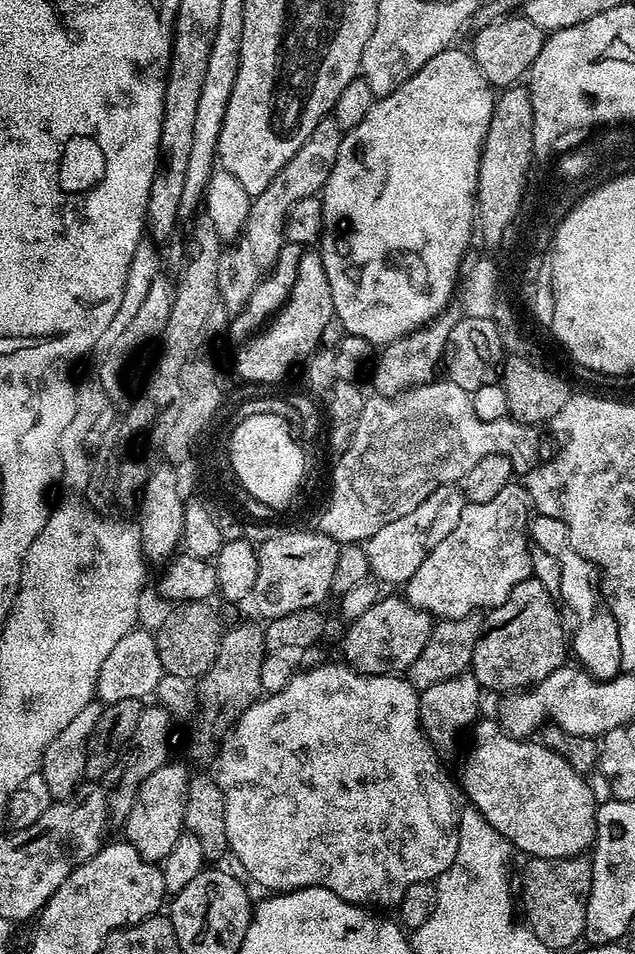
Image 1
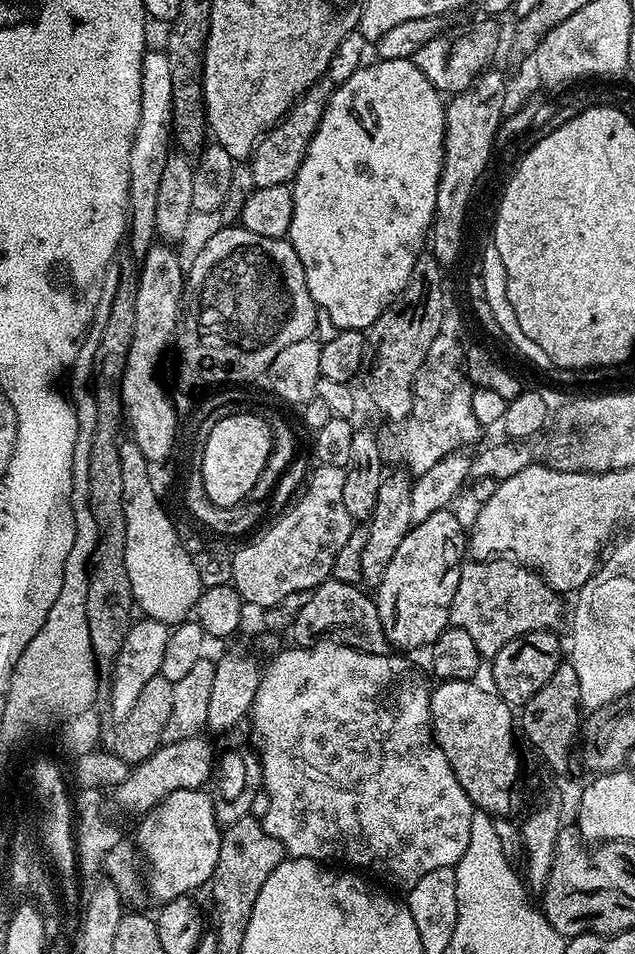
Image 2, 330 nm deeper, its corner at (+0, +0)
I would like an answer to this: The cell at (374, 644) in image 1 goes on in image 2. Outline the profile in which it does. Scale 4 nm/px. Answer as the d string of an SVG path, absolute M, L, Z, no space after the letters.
M452 510L438 511L424 522L412 524L402 538L374 592L385 641L396 647L393 649L427 649L438 638L438 634L449 627L448 615L454 602L454 590L458 590L460 565L466 560L466 552L462 547L465 540L465 525L464 528L460 525L459 518Z

